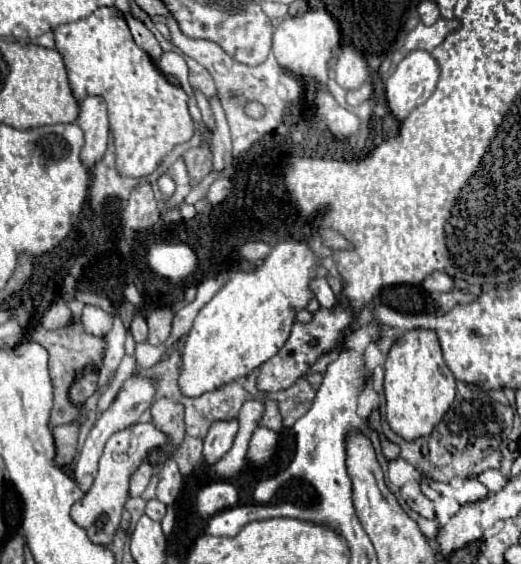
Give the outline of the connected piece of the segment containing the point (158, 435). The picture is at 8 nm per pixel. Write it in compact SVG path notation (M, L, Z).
M140 422L140 424L134 424L126 430L120 430L106 442L104 454L100 458L100 470L98 470L98 476L96 476L90 492L82 500L78 500L70 512L72 520L78 526L86 528L88 538L94 544L106 544L108 546L112 542L116 530L120 528L120 514L122 514L124 502L128 500L132 474L138 470L140 462L148 456L148 452L152 448L164 446L166 442L168 442L166 434L162 434L162 430L158 430L152 422Z

